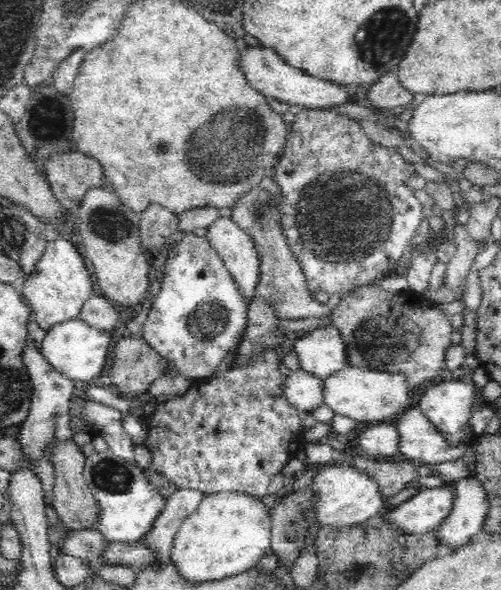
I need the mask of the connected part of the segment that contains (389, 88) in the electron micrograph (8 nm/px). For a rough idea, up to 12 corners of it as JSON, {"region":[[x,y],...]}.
{"region":[[399,71],[381,76],[367,92],[371,104],[389,113],[415,102]]}

